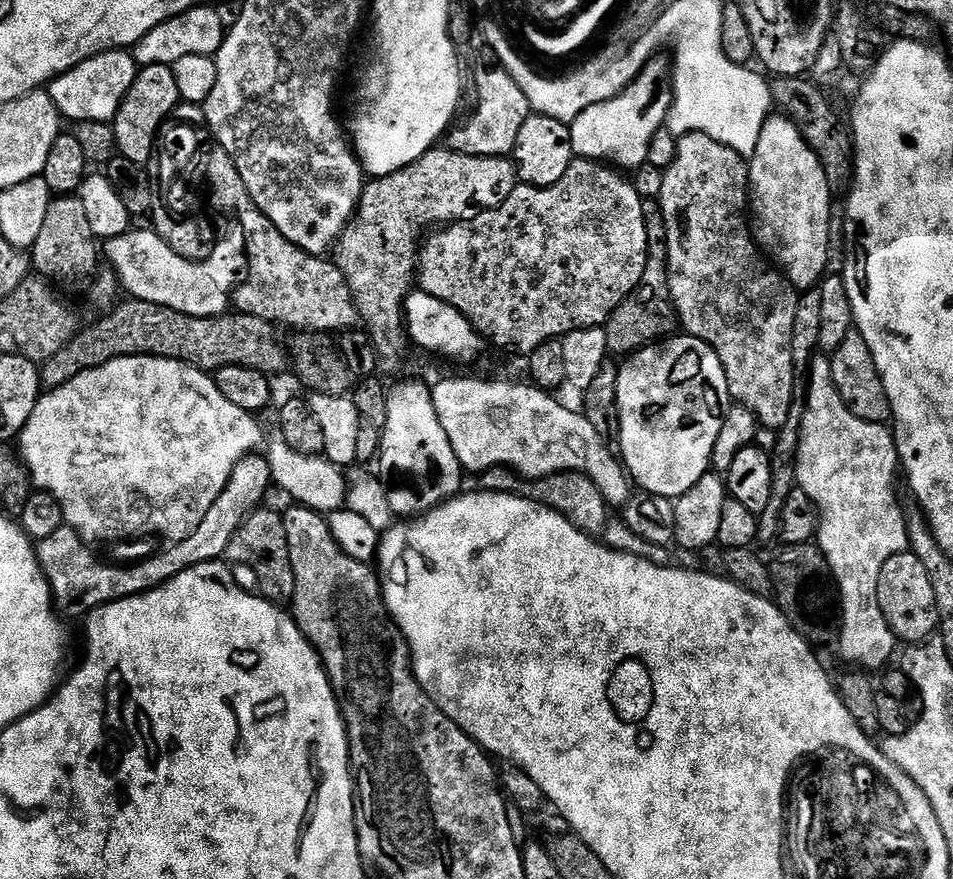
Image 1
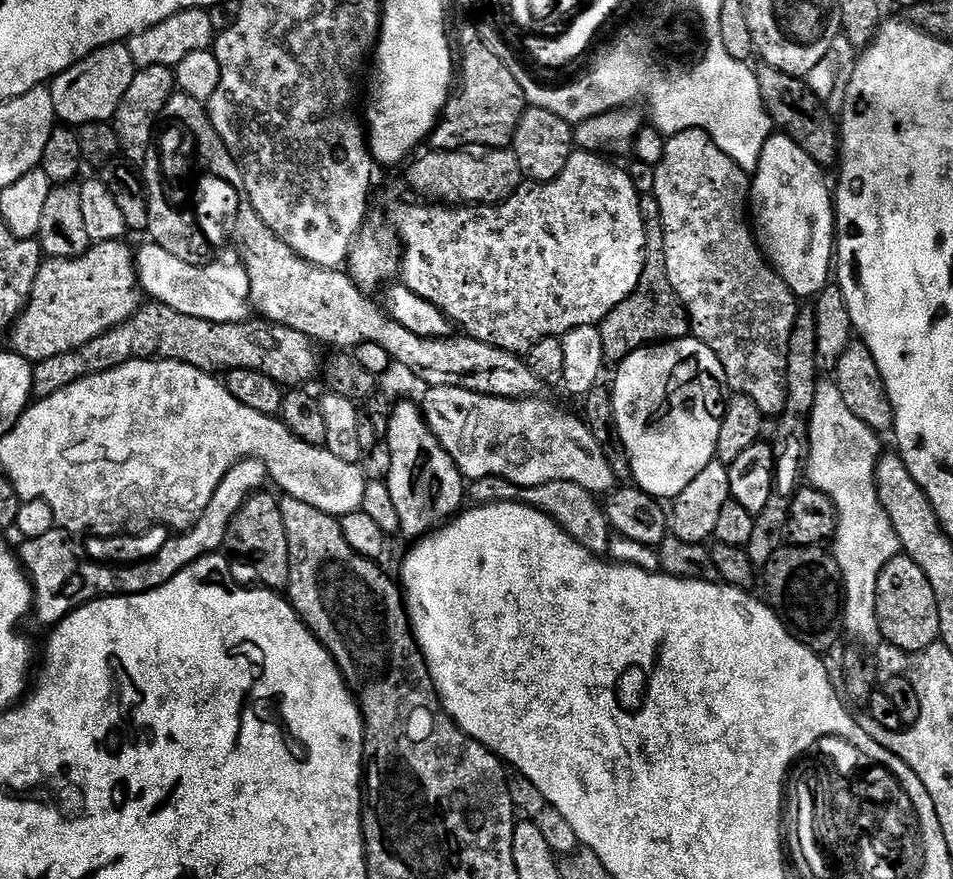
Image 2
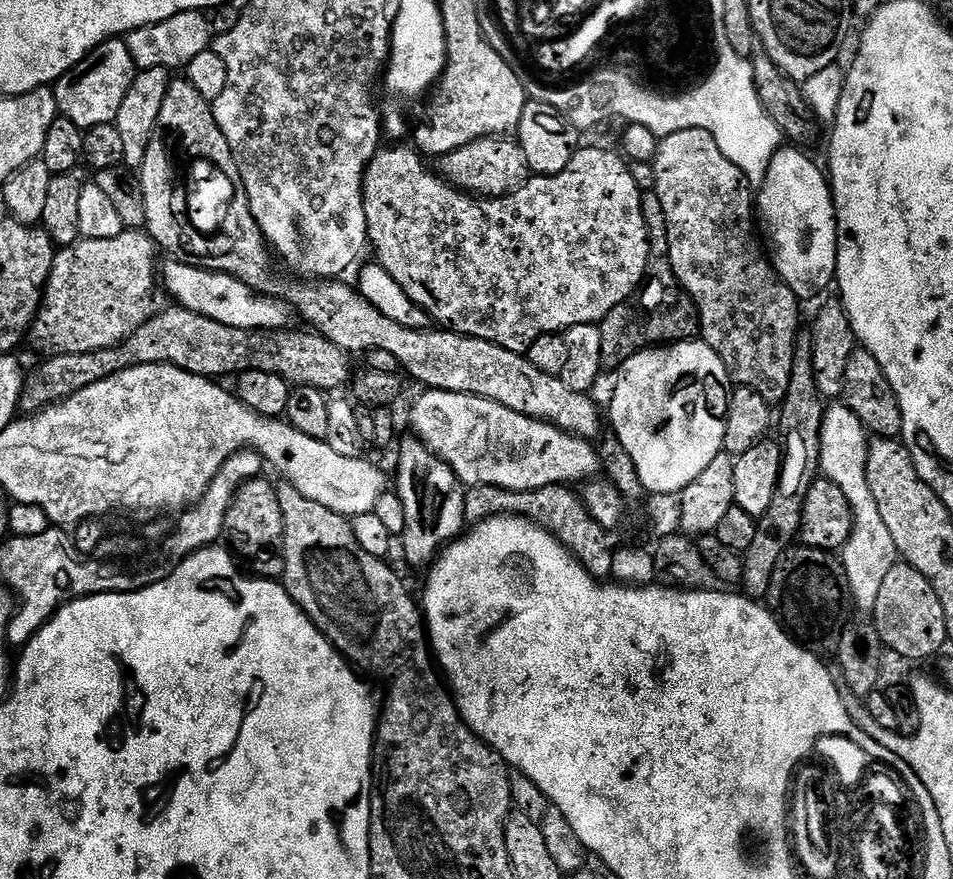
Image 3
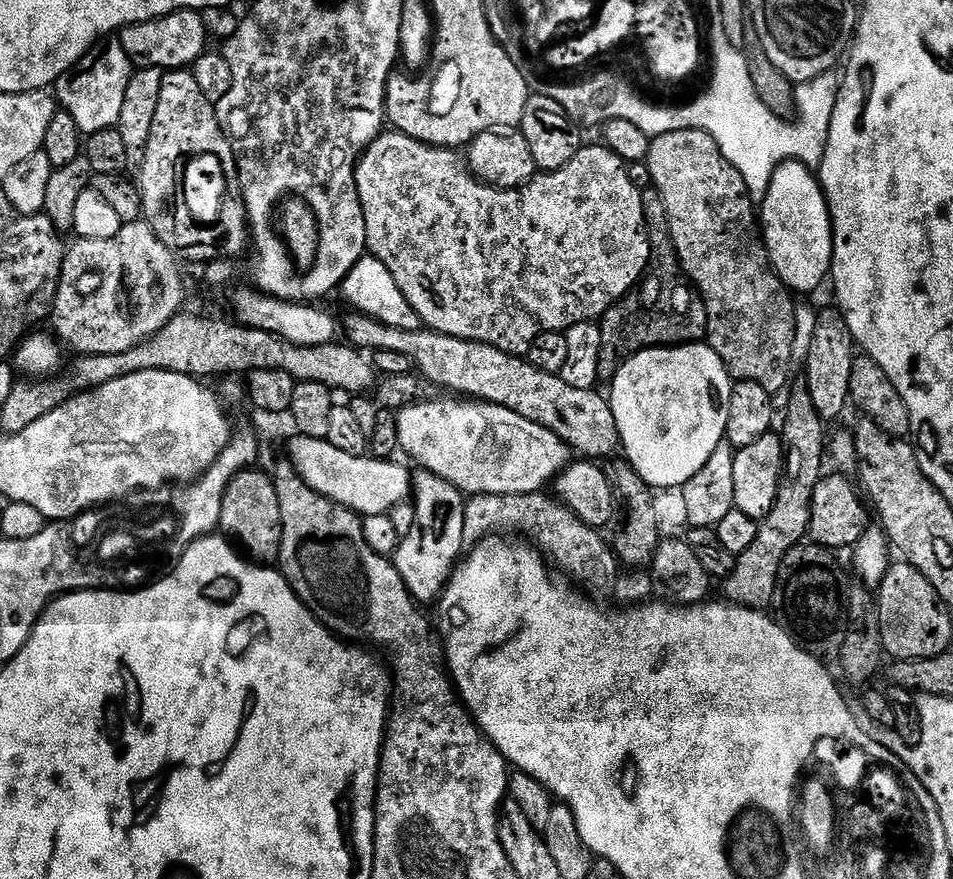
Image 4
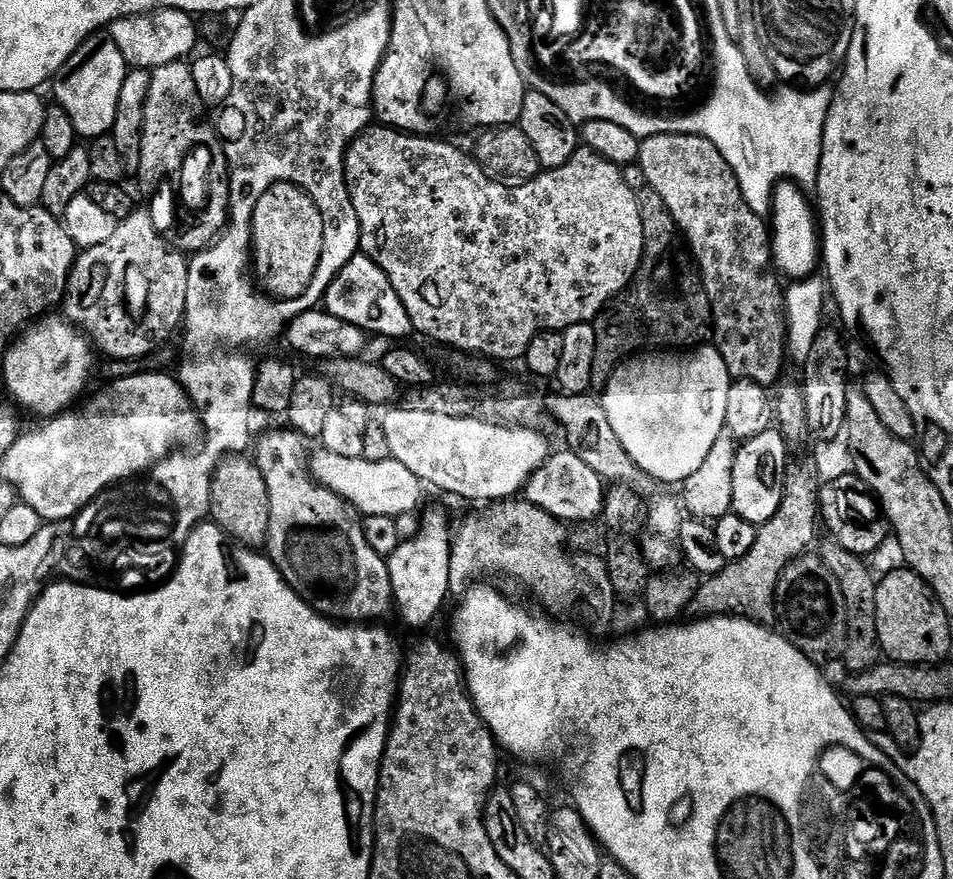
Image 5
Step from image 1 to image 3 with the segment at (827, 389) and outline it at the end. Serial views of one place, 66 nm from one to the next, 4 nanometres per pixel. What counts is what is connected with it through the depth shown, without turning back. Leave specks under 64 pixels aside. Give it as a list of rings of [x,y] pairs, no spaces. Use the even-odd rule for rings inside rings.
[[[832,402],[825,407],[820,430],[818,468],[824,471],[821,472],[823,479],[834,482],[834,486],[846,494],[846,502],[850,502],[852,533],[842,549],[842,563],[848,579],[851,603],[855,607],[857,604],[866,614],[874,612],[882,581],[898,562],[894,538],[890,538],[890,529],[886,527],[886,522],[882,522],[882,514],[878,514],[878,502],[874,502],[874,494],[870,494],[870,486],[866,482],[869,443],[870,436],[864,424],[848,409],[847,404]]]

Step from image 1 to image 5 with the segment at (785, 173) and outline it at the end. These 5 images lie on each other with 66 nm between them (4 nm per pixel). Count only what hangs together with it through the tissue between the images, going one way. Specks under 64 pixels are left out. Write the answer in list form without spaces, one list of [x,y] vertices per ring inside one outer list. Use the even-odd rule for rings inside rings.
[[[781,182],[772,196],[770,211],[770,235],[772,238],[772,259],[775,267],[785,277],[799,282],[809,279],[822,260],[822,235],[818,227],[818,212],[809,193],[799,184]]]

